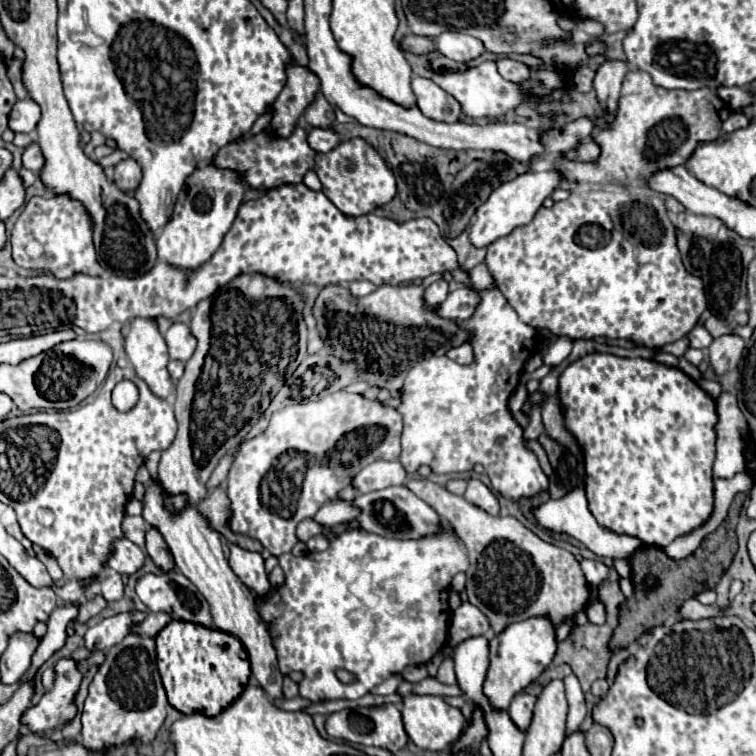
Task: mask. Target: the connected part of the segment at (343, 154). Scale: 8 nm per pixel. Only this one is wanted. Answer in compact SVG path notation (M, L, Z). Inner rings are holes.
M355 137L341 141L339 147L329 153L319 153L315 159L315 173L323 183L323 193L343 211L345 215L367 215L373 209L389 203L397 193L397 183L393 171L387 167L385 159L369 145L365 139Z

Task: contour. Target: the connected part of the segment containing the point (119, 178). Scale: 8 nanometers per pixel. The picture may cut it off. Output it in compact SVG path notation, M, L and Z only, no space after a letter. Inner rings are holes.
M127 157L125 161L115 165L115 185L125 193L135 191L141 183L141 177L143 177L141 165L131 157Z

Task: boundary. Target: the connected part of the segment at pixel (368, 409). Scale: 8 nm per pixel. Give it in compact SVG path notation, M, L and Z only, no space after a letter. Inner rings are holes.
M337 391L317 401L303 401L275 411L271 415L269 427L261 435L237 447L237 457L227 479L227 493L231 499L231 529L239 529L243 535L259 539L263 547L275 557L289 553L299 541L295 537L295 527L301 519L313 517L325 499L335 497L343 487L351 483L355 473L359 473L369 463L377 459L399 459L401 431L403 419L395 407L347 391ZM335 457L351 457L351 465L345 465Z

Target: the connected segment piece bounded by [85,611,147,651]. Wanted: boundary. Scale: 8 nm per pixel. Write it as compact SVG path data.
M127 611L127 613L107 617L101 623L87 629L85 645L105 651L113 647L115 643L119 643L125 635L129 635L131 627L139 625L145 617L147 617L145 611Z

